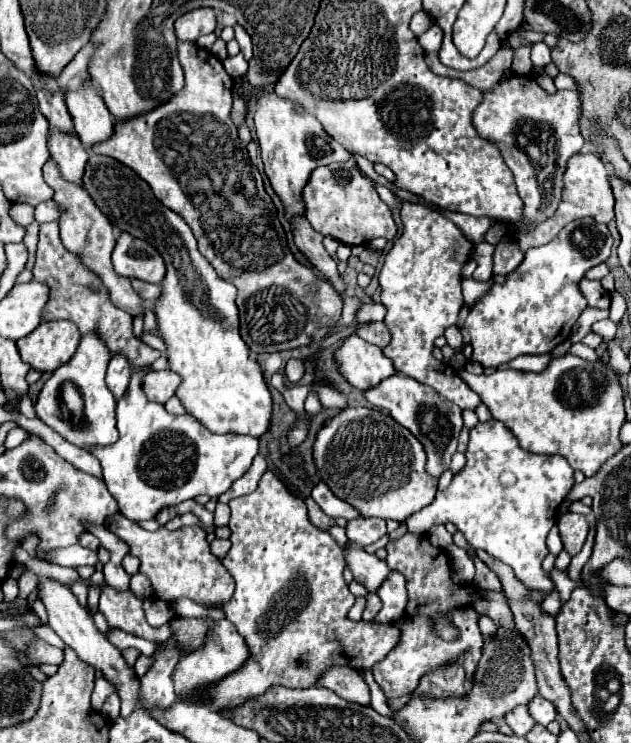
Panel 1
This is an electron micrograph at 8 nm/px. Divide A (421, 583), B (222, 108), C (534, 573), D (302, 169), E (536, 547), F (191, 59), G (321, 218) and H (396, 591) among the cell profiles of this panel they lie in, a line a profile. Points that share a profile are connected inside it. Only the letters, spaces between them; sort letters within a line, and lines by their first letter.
A
B F
C E
D
G
H

